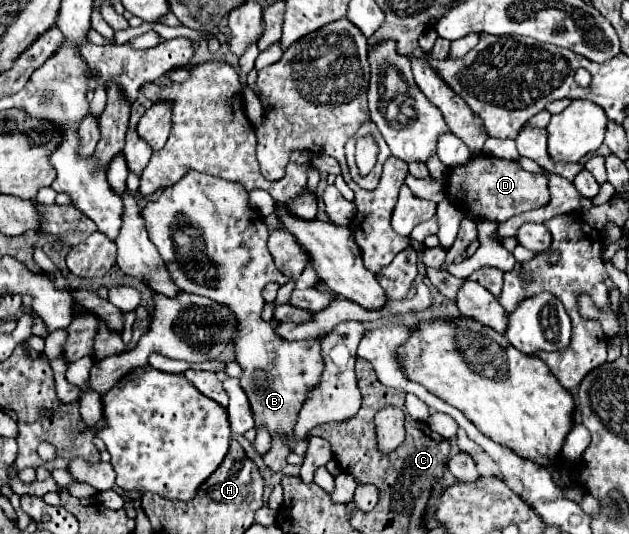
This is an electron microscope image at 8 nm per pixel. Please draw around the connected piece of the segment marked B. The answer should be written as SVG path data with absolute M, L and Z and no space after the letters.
M190 171L178 183L166 187L156 201L150 201L142 215L150 241L158 247L174 283L188 293L228 305L236 315L238 335L234 347L236 361L242 367L240 385L250 399L256 425L268 425L270 433L286 433L290 449L304 455L308 441L294 443L292 429L306 393L322 373L320 341L280 341L270 323L260 317L266 303L262 297L264 285L270 281L284 285L290 279L272 261L266 247L268 229L258 211L250 207L246 189L220 177Z

